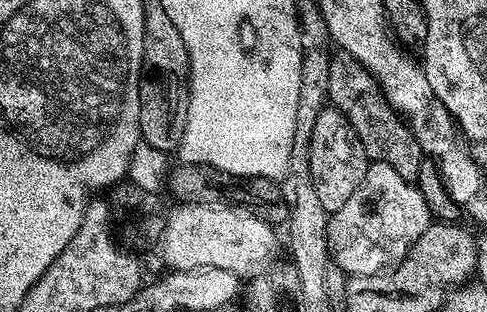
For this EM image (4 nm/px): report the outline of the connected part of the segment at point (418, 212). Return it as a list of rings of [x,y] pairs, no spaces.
[[[370,161],[369,170],[363,175],[363,183],[339,207],[339,211],[329,214],[327,223],[327,247],[332,264],[339,266],[347,275],[355,277],[370,277],[376,273],[383,273],[399,264],[406,255],[409,254],[409,248],[427,231],[431,223],[431,216],[423,201],[423,195],[420,194],[416,184],[407,182],[395,167],[387,167],[387,163]]]

